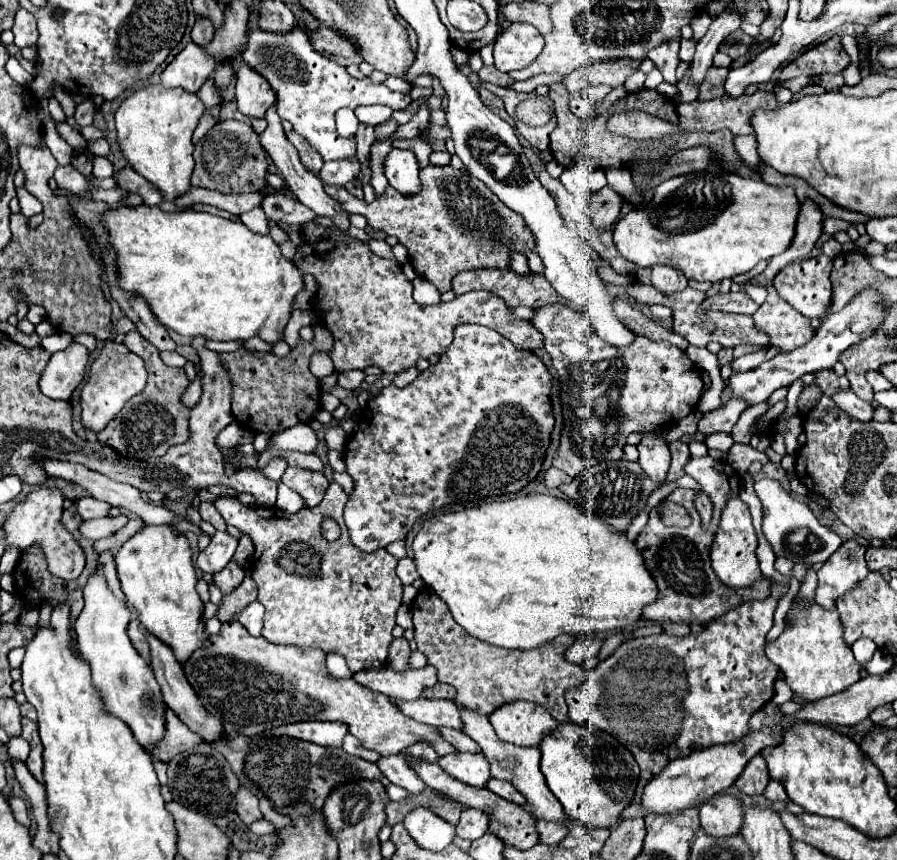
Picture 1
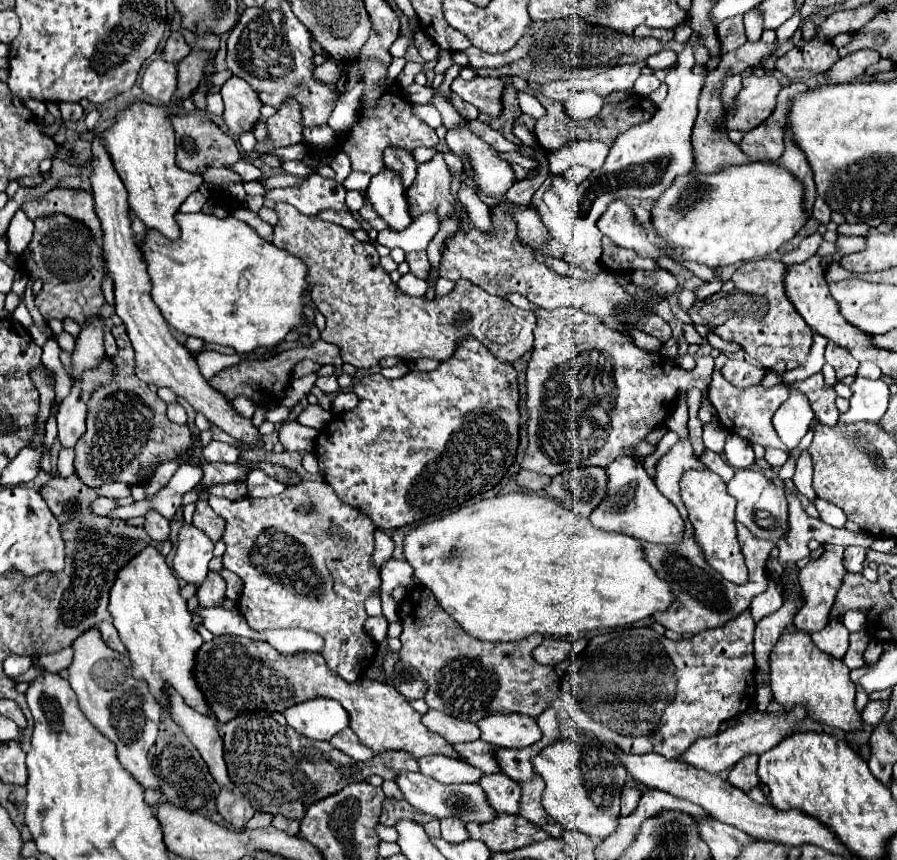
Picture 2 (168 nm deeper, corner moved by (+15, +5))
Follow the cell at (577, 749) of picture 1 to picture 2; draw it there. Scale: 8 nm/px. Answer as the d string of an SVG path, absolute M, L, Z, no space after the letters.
M579 734L577 748L575 738L561 736L533 756L531 764L547 784L543 790L543 808L553 820L599 840L615 832L619 824L619 796L625 788L627 770L611 746L603 744L593 734Z

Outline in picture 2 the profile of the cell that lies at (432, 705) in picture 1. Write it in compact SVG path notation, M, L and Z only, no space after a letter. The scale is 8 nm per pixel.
M427 710L427 714L423 714L421 720L431 732L441 734L451 744L473 742L473 740L477 740L481 736L481 730L477 728L477 724L471 724L471 722L465 722L465 720L457 720L453 716L437 712L437 710Z

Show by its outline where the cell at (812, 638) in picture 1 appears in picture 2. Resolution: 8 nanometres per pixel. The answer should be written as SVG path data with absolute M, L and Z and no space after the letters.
M797 628L795 632L781 634L769 654L769 668L773 696L785 710L801 704L809 710L809 718L813 720L841 730L861 728L861 714L855 710L855 684L849 678L849 668L843 664L843 660L819 650L809 632Z

